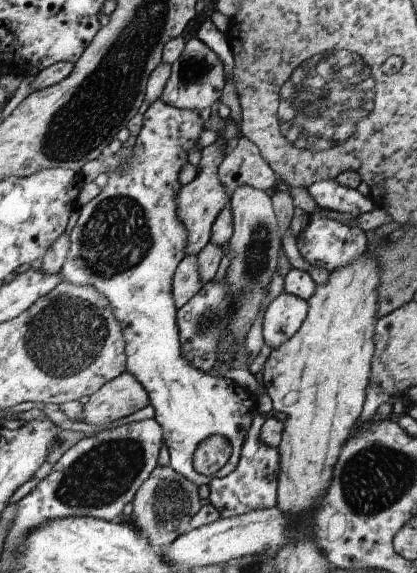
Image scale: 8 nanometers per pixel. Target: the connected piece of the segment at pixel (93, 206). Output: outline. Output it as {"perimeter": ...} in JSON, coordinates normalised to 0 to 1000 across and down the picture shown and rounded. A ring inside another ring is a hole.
{"perimeter":[[[384,171],[357,187],[353,195],[345,199],[341,223],[331,236],[331,246],[319,258],[324,272],[307,284],[302,300],[285,302],[278,298],[261,305],[261,316],[242,332],[242,337],[230,346],[223,346],[223,349],[218,349],[209,358],[189,363],[192,377],[185,384],[185,391],[175,394],[163,410],[168,414],[168,433],[161,440],[161,449],[156,450],[146,473],[141,475],[144,494],[170,492],[177,499],[221,501],[240,517],[247,517],[259,525],[261,536],[269,536],[269,548],[276,550],[281,564],[285,564],[290,572],[295,572],[297,597],[305,600],[302,649],[309,649],[345,675],[345,681],[355,684],[355,695],[362,698],[362,705],[372,714],[369,731],[386,745],[393,747],[396,771],[405,782],[405,794],[410,796],[408,815],[412,815],[415,820],[420,820],[424,827],[429,827],[451,843],[460,843],[472,852],[487,846],[501,846],[511,834],[530,836],[544,832],[552,825],[559,825],[559,820],[566,820],[580,796],[580,782],[588,778],[588,764],[592,764],[595,752],[619,721],[619,702],[590,679],[578,677],[552,661],[542,661],[537,658],[511,658],[477,647],[472,642],[456,637],[456,634],[446,632],[439,614],[432,611],[429,572],[424,571],[422,558],[424,538],[412,517],[412,487],[420,483],[420,476],[429,468],[432,457],[441,452],[441,438],[448,435],[451,428],[451,405],[444,403],[444,398],[434,393],[429,377],[422,373],[422,346],[436,328],[436,323],[429,321],[429,314],[424,314],[424,311],[429,311],[429,293],[434,293],[439,286],[448,284],[448,262],[465,255],[482,258],[472,243],[477,230],[482,230],[482,223],[487,223],[487,216],[482,216],[482,213],[484,209],[477,206],[477,194],[424,190],[400,180],[391,180]],[[513,759],[528,759],[547,768],[549,777],[556,780],[556,792],[554,799],[544,803],[540,813],[520,820],[523,824],[511,832],[496,832],[487,827],[477,827],[477,824],[468,820],[468,813],[463,813],[463,798],[477,775],[482,775],[487,768]]]}

